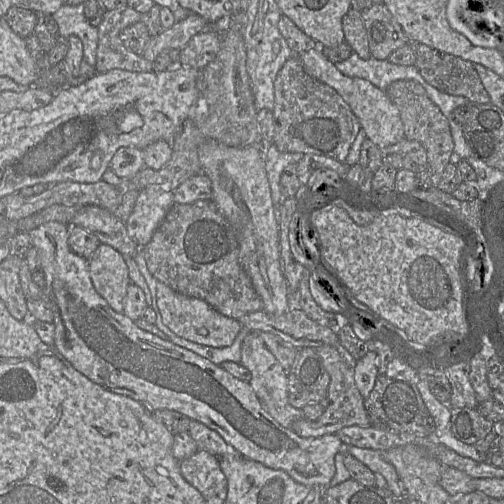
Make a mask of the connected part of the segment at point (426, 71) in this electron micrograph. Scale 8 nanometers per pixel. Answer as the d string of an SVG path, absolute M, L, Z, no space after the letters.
M411 42L415 66L423 79L439 91L463 96L472 103L490 103L473 63L419 42Z

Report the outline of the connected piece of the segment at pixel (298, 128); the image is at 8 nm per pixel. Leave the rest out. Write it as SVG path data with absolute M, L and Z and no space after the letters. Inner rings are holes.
M298 56L289 58L274 81L273 143L281 152L312 153L345 162L361 125L344 99L330 86L310 76Z

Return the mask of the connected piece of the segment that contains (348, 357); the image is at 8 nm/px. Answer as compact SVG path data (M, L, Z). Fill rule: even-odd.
M340 343L313 348L315 348L325 370L330 376L327 390L328 406L318 420L299 419L291 425L290 429L300 437L315 438L327 434L335 434L342 428L353 425L370 427L371 422L364 406L364 398L359 392L354 379L357 361Z

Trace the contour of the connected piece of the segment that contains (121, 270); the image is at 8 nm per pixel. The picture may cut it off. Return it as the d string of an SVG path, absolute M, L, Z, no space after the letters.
M100 244L89 258L94 288L116 312L123 313L124 298L131 283L123 255L107 244Z

